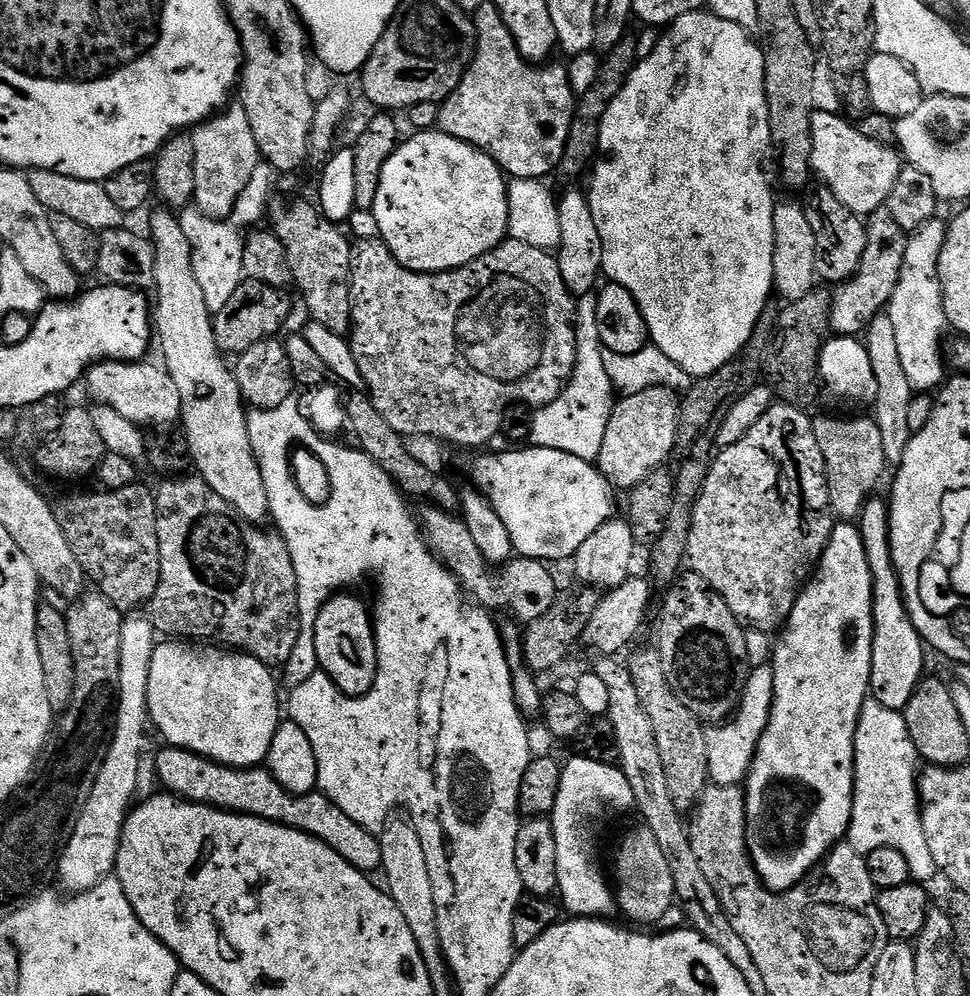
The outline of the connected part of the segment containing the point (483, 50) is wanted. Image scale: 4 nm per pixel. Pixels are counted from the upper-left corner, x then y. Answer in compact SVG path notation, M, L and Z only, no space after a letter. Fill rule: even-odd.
M486 2L478 6L474 19L476 53L472 55L472 63L456 91L440 104L439 131L482 150L512 180L544 180L560 167L576 113L578 97L572 91L568 69L563 63L548 62L537 66L524 60L496 3Z

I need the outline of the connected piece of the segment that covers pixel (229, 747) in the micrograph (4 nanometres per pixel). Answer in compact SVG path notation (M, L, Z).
M168 638L157 643L150 662L148 715L155 731L157 728L171 747L197 752L232 768L254 768L267 761L270 742L274 742L276 727L282 722L282 696L276 693L276 680L272 676L275 676L273 669L245 652Z

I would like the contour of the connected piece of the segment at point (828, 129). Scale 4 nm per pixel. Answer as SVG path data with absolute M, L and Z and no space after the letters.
M817 110L812 118L813 152L811 171L849 210L861 218L871 217L887 205L902 171L902 156L893 145L866 138L855 123L832 112Z

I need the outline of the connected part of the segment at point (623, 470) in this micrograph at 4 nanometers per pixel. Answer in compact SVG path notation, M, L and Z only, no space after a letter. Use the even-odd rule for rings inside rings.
M668 388L642 390L642 394L630 394L617 399L612 407L610 426L606 426L606 438L598 467L613 489L637 488L652 472L659 472L676 448L676 435L681 435L680 400L677 393Z

